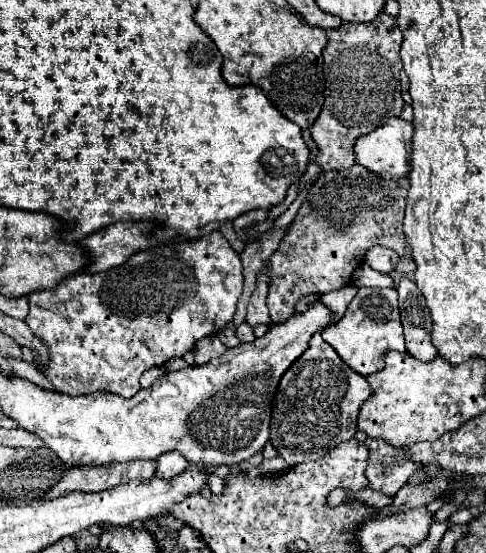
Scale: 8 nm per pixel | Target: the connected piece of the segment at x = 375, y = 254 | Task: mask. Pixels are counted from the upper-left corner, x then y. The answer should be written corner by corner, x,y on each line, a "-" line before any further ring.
372,246
364,258
364,262
368,266
372,266
374,270
378,270
382,274
392,274
396,270
398,260
400,260
400,256
394,250
384,248
384,246

